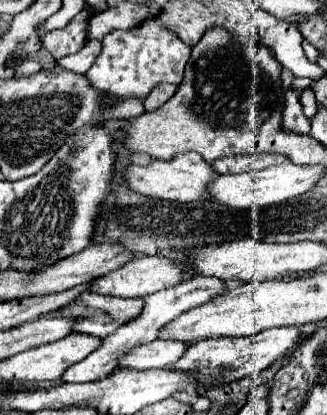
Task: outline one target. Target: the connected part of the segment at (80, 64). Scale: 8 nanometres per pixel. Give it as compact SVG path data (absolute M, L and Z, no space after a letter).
M90 39L80 49L80 53L74 53L74 55L68 55L64 59L58 59L56 67L60 65L60 69L68 69L68 71L74 71L74 73L86 73L92 67L92 63L98 57L98 53L100 53L100 41Z

